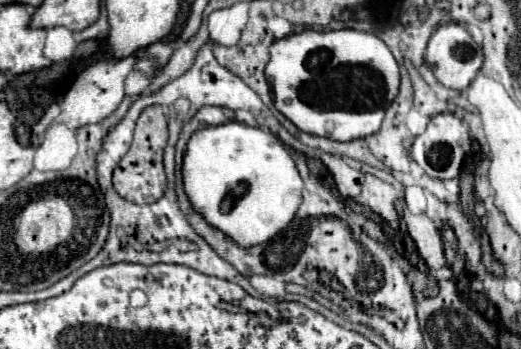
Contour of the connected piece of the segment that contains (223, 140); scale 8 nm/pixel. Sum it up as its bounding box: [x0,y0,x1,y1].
[183,120,303,248]

